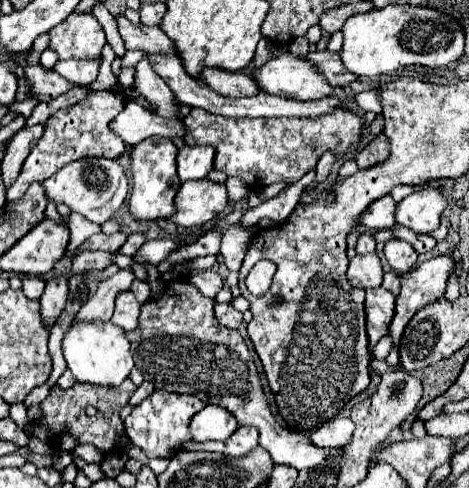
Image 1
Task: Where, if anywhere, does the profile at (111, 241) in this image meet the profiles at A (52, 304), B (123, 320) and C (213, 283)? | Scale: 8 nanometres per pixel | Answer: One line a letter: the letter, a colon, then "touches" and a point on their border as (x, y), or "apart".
A: apart
B: apart
C: apart

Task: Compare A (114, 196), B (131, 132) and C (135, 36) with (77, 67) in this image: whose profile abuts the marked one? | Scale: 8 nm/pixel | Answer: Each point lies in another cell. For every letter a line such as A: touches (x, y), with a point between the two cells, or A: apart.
A: apart
B: apart
C: apart

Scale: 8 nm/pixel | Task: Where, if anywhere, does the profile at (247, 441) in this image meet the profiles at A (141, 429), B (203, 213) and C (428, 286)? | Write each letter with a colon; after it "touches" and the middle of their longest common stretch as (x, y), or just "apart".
A: touches (182, 442)
B: apart
C: apart

